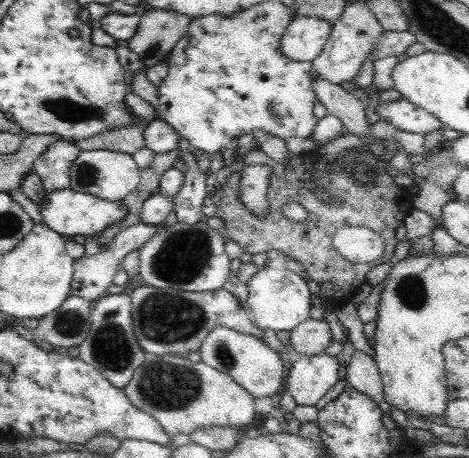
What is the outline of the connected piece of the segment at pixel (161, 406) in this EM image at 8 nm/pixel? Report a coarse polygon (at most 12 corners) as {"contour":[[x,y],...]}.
{"contour":[[146,353],[124,387],[175,438],[255,423],[255,397],[202,360]]}

